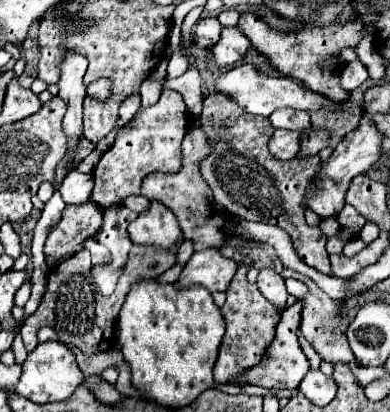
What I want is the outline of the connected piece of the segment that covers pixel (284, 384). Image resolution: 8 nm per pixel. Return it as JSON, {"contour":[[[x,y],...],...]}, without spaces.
{"contour":[[[296,301],[292,307],[288,307],[278,323],[276,329],[276,337],[270,343],[264,359],[252,367],[250,371],[244,371],[244,375],[238,377],[238,381],[246,381],[252,385],[260,385],[260,387],[268,387],[268,389],[296,389],[300,385],[300,381],[306,377],[310,365],[306,355],[300,349],[298,343],[298,327],[300,327],[300,301]]]}

